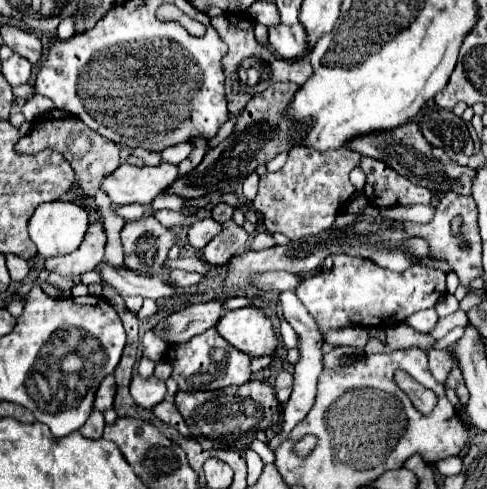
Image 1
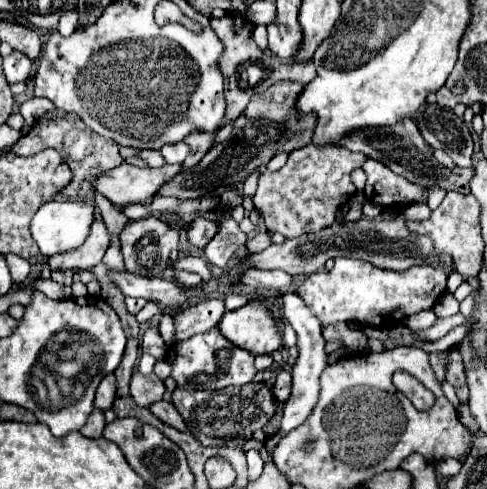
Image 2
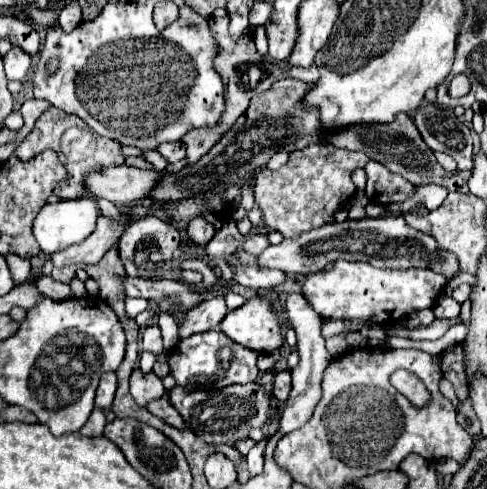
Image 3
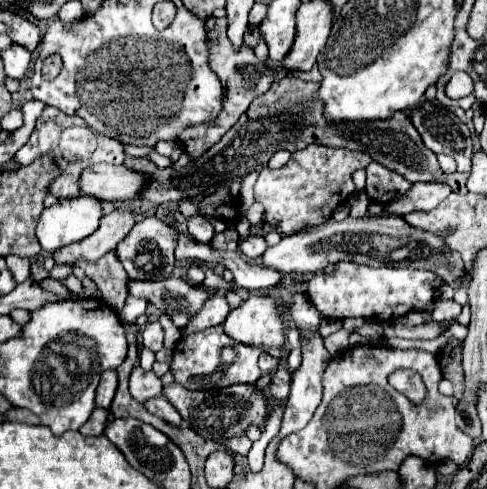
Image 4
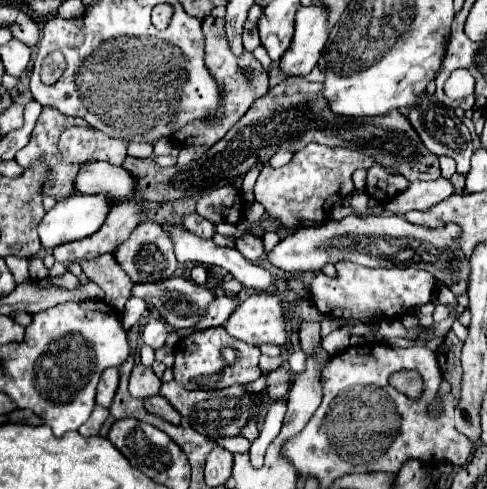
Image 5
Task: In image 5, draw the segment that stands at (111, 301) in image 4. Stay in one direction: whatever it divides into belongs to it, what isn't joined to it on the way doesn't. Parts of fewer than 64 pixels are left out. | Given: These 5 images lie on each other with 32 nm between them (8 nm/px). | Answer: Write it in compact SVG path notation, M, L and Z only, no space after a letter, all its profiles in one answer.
M104 254L96 260L82 260L80 266L84 274L106 292L104 302L109 307L114 306L116 312L122 312L126 300L132 296L132 280L120 266L116 266L114 256Z

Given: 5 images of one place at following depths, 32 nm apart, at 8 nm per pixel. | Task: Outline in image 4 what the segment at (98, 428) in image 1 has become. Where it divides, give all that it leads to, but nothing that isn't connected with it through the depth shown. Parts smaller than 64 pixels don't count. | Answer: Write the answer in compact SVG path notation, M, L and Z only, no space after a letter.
M94 408L92 416L88 418L88 422L80 428L80 434L82 436L100 436L104 426L106 426L106 416L108 416L108 410Z

